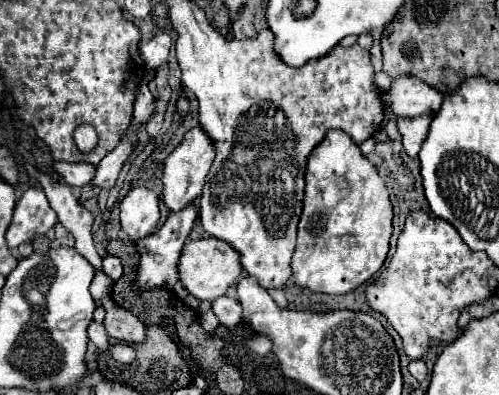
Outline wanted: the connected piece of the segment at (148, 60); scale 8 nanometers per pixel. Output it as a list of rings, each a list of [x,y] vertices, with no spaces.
[[[164,33],[156,35],[150,41],[142,41],[140,43],[140,55],[142,55],[146,67],[158,69],[160,65],[164,65],[166,63],[166,53],[170,51],[170,45],[172,45],[172,39]]]

